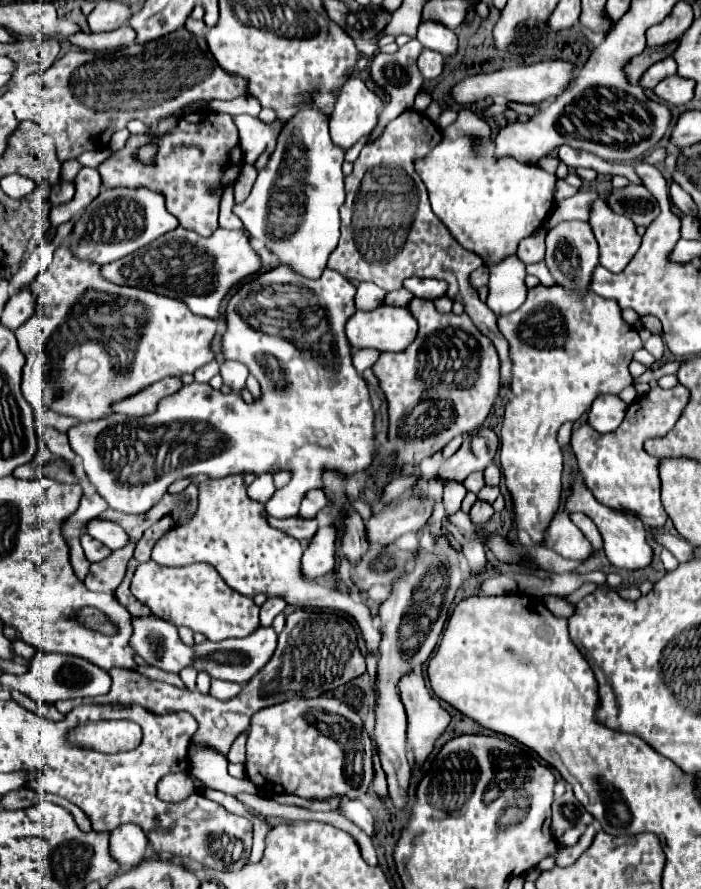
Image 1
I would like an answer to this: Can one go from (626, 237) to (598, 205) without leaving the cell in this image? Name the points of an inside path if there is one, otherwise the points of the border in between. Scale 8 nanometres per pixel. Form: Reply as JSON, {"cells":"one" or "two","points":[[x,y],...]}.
{"cells":"one","points":[[622,236]]}

